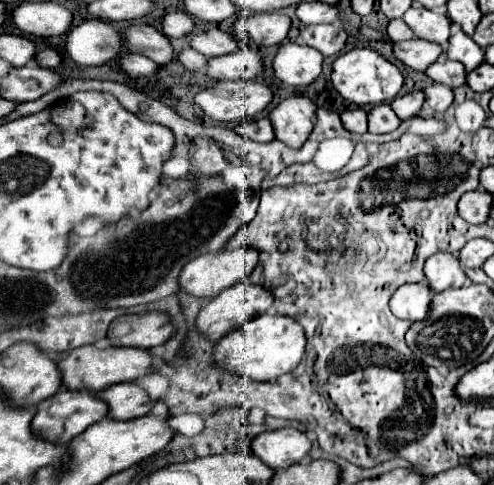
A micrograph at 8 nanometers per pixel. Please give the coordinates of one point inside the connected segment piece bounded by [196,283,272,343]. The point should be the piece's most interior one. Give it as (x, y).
(233, 307)

